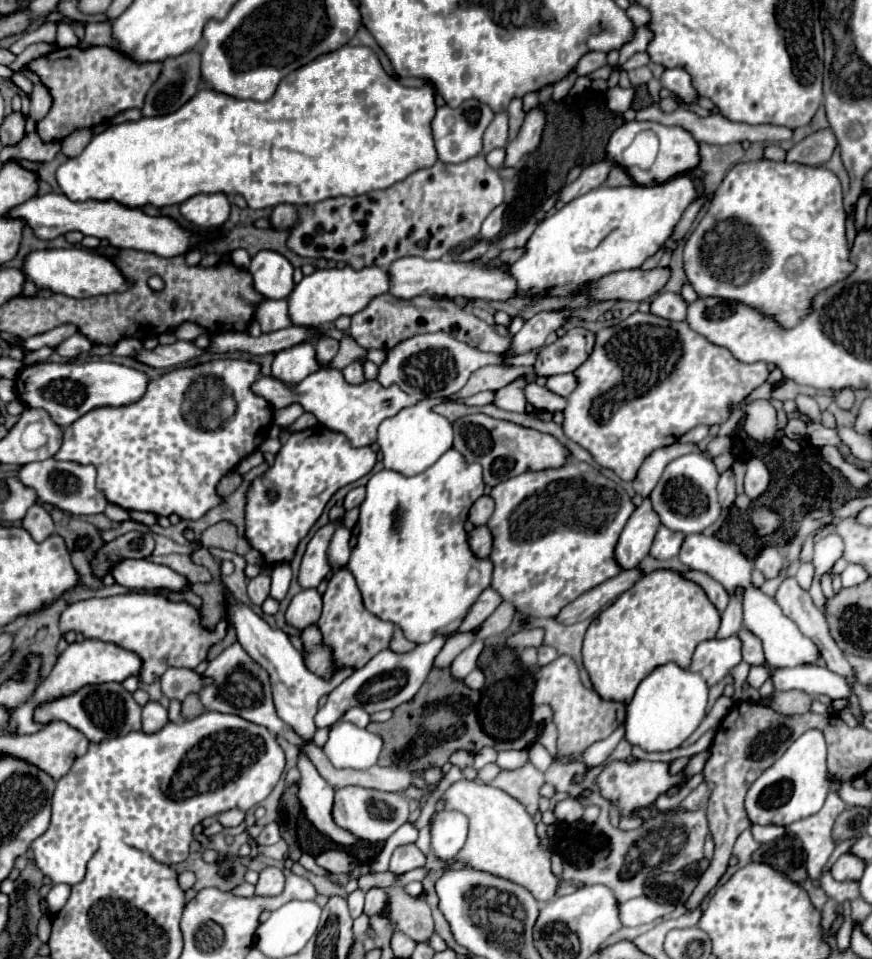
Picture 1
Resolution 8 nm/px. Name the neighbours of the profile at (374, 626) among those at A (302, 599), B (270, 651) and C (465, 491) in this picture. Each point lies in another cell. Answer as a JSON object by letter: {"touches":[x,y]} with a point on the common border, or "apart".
{"A":{"touches":[321,609]},"B":{"touches":[346,667]},"C":{"touches":[363,601]}}

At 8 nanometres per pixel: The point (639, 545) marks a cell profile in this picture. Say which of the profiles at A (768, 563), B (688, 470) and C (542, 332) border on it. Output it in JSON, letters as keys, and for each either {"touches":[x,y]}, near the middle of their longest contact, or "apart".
{"A":"apart","B":{"touches":[654,511]},"C":"apart"}

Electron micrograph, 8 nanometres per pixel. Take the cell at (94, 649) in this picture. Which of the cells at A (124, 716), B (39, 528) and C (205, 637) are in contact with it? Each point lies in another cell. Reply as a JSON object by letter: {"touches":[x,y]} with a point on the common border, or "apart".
{"A":{"touches":[66,696]},"B":"apart","C":{"touches":[120,647]}}

